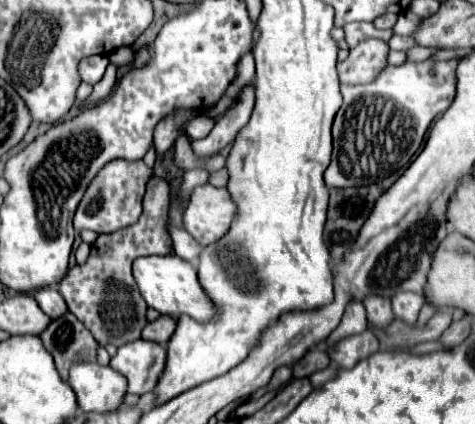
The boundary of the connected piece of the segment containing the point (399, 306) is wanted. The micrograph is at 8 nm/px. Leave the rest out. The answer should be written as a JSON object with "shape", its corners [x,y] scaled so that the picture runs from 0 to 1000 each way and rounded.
{"shape":[[[838,689],[825,703],[829,745],[851,755],[855,764],[872,764],[880,755],[880,736],[893,717],[893,698],[876,689]]]}

